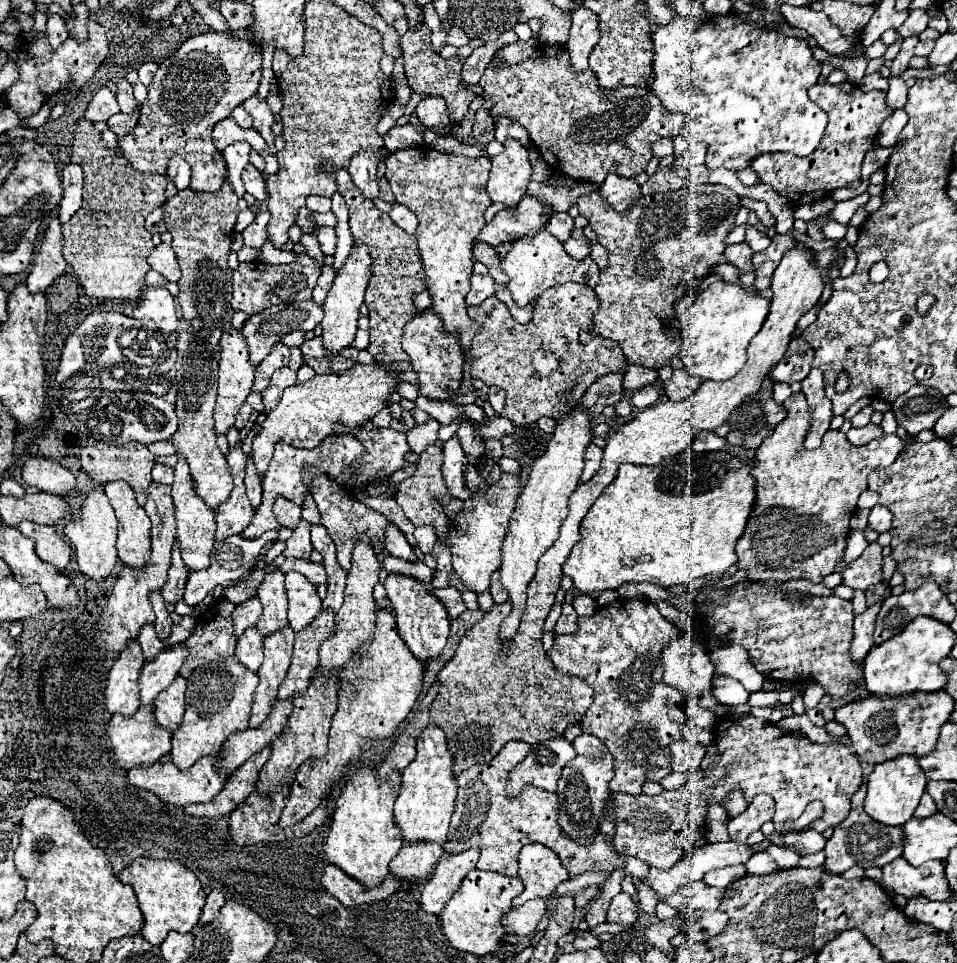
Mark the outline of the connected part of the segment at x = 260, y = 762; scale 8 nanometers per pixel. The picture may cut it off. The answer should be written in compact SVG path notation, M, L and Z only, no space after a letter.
M263 747L261 751L251 755L241 767L237 767L231 773L223 791L215 799L199 805L187 805L185 813L213 813L213 819L231 815L231 811L235 811L249 797L249 793L255 791L257 775L265 765L265 761L269 759L269 755L271 755L271 747Z

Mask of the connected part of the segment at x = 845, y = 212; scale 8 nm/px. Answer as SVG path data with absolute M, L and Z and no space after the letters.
M865 191L865 193L861 193L861 195L859 195L859 197L855 197L855 199L839 201L839 203L837 203L837 207L829 213L829 217L831 217L833 221L841 223L841 225L847 225L847 223L851 221L851 217L855 215L855 211L867 203L867 199L869 199L869 193Z

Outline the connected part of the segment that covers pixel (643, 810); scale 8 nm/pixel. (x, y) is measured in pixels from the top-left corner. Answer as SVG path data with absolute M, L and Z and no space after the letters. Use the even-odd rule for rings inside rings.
M751 713L721 715L715 723L715 733L717 733L717 739L711 745L707 745L707 755L713 755L713 757L705 757L703 763L707 763L707 765L701 767L703 779L699 779L697 783L683 783L681 787L677 787L673 791L663 791L661 795L655 795L655 797L611 793L609 803L611 803L613 817L617 821L613 847L621 855L637 857L637 859L645 861L647 865L659 867L659 869L673 867L679 861L679 857L683 857L687 853L691 855L691 851L695 849L695 841L703 837L705 823L707 823L707 807L711 803L727 807L727 799L733 789L741 789L747 803L751 803L753 797L759 793L769 793L775 799L775 813L772 821L775 828L783 833L791 831L785 825L799 819L805 805L811 803L813 799L825 801L825 821L817 821L817 825L811 825L807 829L825 831L827 827L837 827L849 815L851 797L863 781L863 769L859 765L857 755L851 751L851 747L847 747L847 745L819 745L819 743L809 741L807 737L793 737L789 731L785 731L777 725L771 725L765 719L757 719ZM783 779L793 779L793 781L789 781L789 785L783 787Z

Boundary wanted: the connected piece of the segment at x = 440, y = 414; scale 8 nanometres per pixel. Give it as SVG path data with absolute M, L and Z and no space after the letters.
M419 397L415 401L415 405L421 411L425 411L427 415L431 415L433 419L437 419L439 423L443 423L443 425L447 425L447 423L459 419L459 417L471 417L477 423L485 417L483 409L477 407L475 403L471 403L471 405L459 405L459 403L453 403L453 401L431 401L427 397Z

